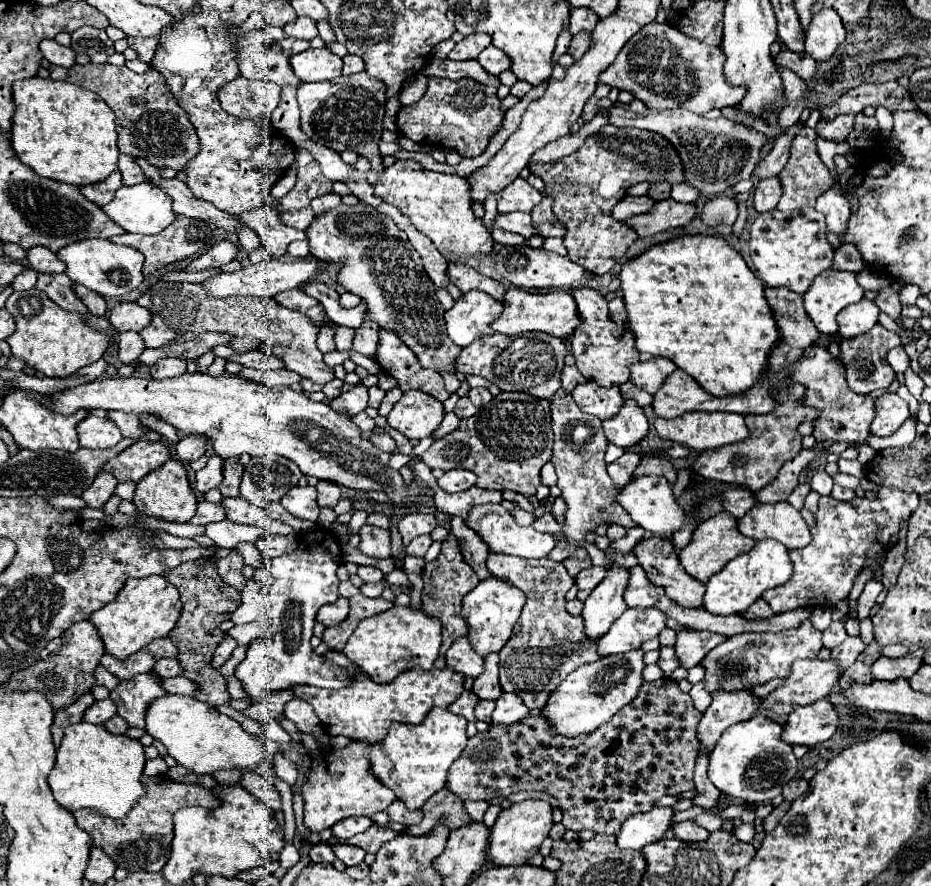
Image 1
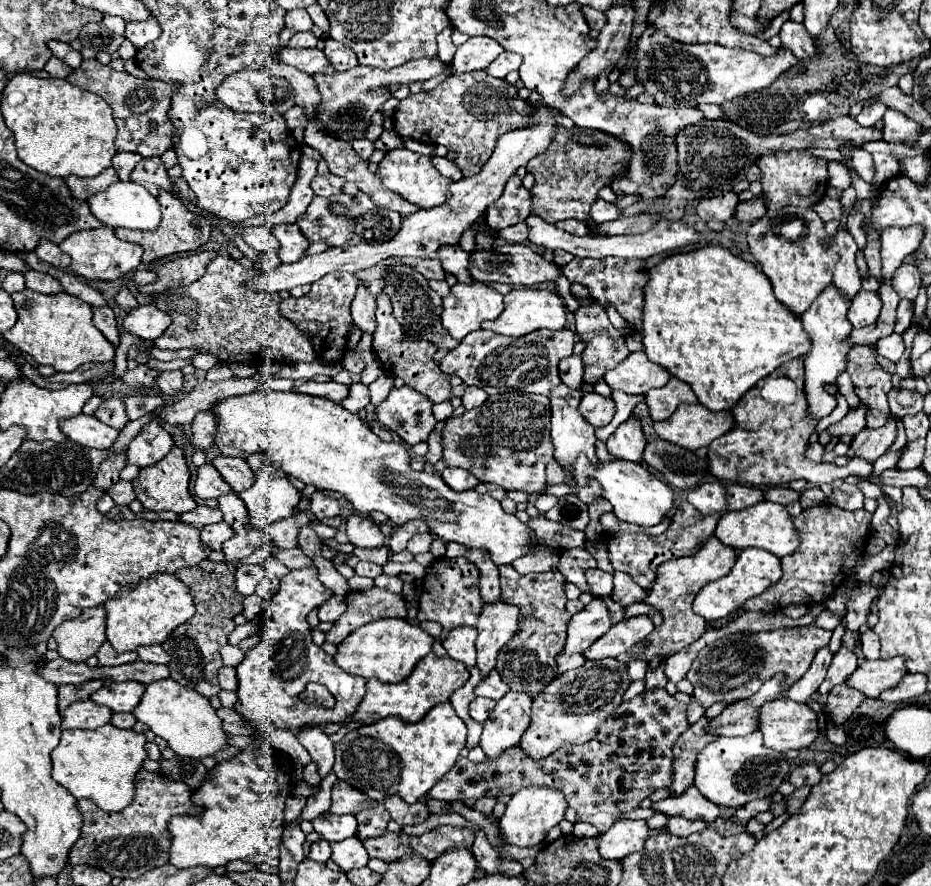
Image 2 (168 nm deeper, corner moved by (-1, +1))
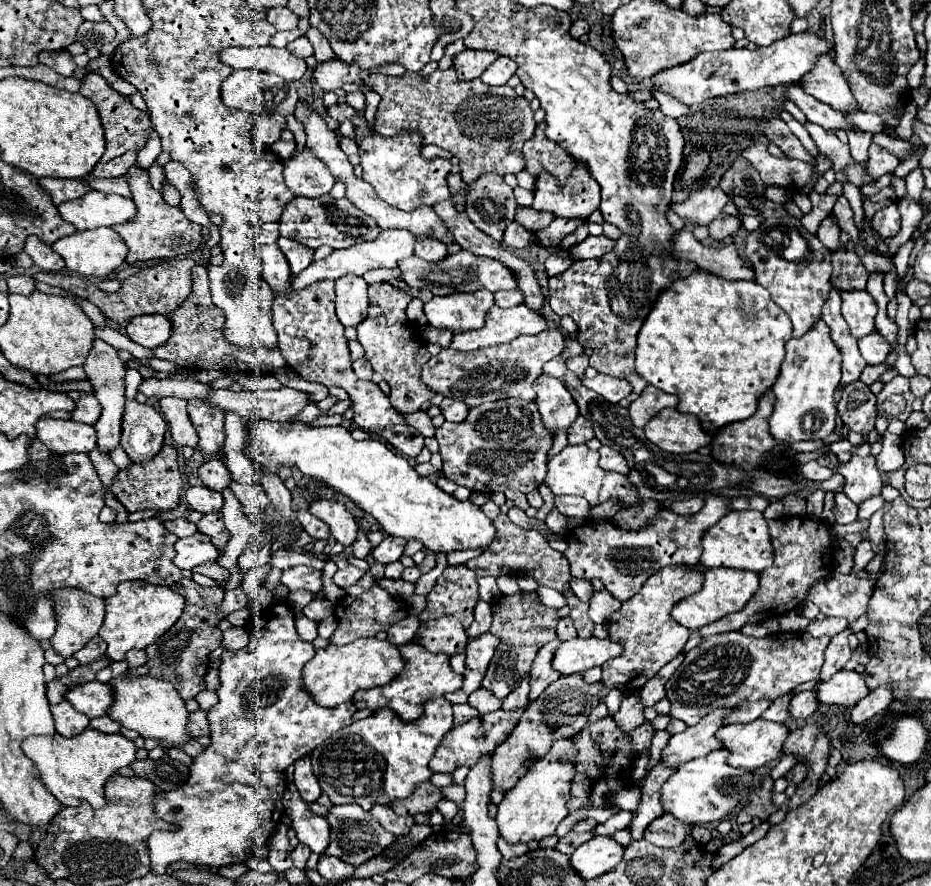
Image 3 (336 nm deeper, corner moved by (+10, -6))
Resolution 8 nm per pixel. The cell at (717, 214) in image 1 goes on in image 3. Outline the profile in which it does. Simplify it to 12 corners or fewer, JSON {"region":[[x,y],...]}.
{"region":[[698,187],[672,203],[682,219],[714,221],[730,197],[720,187]]}

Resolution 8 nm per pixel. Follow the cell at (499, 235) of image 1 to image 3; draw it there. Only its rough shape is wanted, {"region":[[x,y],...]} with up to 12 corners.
{"region":[[512,223],[504,233],[502,245],[524,249],[530,245],[532,231]]}

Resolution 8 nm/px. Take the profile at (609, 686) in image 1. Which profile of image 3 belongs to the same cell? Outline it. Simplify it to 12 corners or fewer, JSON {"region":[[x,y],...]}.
{"region":[[560,677],[492,753],[492,785],[510,791],[530,753],[572,739],[600,681]]}

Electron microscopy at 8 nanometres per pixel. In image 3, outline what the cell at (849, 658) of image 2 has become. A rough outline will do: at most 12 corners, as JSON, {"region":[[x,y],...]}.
{"region":[[812,691],[792,697],[788,713],[794,719],[808,719],[818,709]]}

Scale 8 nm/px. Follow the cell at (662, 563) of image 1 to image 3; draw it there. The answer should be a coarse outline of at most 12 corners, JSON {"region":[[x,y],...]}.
{"region":[[730,501],[694,517],[660,511],[644,529],[568,529],[572,577],[628,601],[658,567],[698,565]]}

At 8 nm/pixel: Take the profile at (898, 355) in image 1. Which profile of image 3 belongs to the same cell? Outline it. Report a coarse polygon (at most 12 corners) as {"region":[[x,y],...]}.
{"region":[[876,331],[858,341],[868,365],[884,363],[888,341]]}

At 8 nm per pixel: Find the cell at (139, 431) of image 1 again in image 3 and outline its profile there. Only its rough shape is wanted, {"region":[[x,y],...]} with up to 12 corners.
{"region":[[82,395],[70,413],[72,421],[94,425],[100,403],[94,395]]}

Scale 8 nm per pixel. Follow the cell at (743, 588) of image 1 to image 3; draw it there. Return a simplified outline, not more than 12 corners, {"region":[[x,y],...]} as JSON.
{"region":[[704,569],[698,593],[672,619],[694,631],[740,611],[758,573]]}

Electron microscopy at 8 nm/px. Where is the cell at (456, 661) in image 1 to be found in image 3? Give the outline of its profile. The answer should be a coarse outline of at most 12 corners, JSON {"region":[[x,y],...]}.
{"region":[[456,617],[422,621],[414,641],[432,653],[464,651],[468,637]]}

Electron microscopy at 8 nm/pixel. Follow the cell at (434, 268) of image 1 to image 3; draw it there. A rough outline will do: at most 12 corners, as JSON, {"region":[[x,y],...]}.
{"region":[[374,269],[362,275],[366,283],[400,279],[398,269]]}

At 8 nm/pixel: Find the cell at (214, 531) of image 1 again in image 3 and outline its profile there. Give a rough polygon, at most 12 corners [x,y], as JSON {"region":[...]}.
{"region":[[198,531],[178,539],[172,561],[180,569],[194,569],[218,557],[210,537]]}

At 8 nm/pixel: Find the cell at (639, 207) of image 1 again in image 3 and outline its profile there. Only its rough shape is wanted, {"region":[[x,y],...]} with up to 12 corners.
{"region":[[552,221],[538,229],[536,243],[550,249],[584,221]]}

